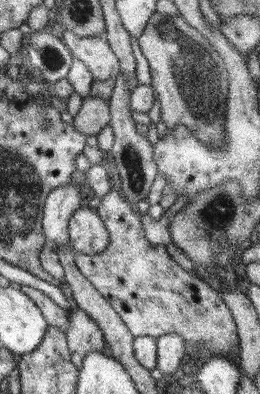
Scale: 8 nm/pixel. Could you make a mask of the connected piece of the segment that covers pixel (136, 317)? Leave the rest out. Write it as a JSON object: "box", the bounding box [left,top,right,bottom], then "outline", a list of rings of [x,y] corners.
{"box":[74,190,240,364],"outline":[[[112,190],[102,197],[97,212],[102,218],[109,234],[109,245],[95,255],[84,255],[74,252],[74,262],[83,277],[86,277],[93,287],[111,304],[111,307],[121,317],[124,324],[134,337],[150,335],[159,337],[163,334],[174,333],[180,335],[189,350],[201,352],[211,349],[211,356],[221,354],[233,358],[240,364],[238,351],[240,339],[238,338],[235,320],[230,309],[226,306],[220,292],[214,290],[205,280],[181,268],[173,258],[172,251],[164,245],[155,246],[145,238],[145,232],[140,216],[133,212],[132,204],[121,196],[121,193]]]}

